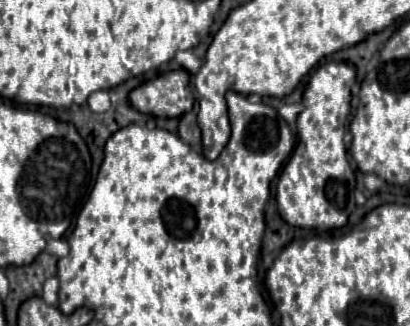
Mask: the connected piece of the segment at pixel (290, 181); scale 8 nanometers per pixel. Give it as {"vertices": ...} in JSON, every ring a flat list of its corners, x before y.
{"vertices":[[330,61,314,71,304,91,304,111,298,115,296,123,302,147,294,149,276,187,278,213,292,227,310,227,320,231,340,229,348,223,348,217,356,209,356,179,350,169,344,143,344,133,348,129,348,117,352,111,350,103,354,81,356,69,352,65]]}

